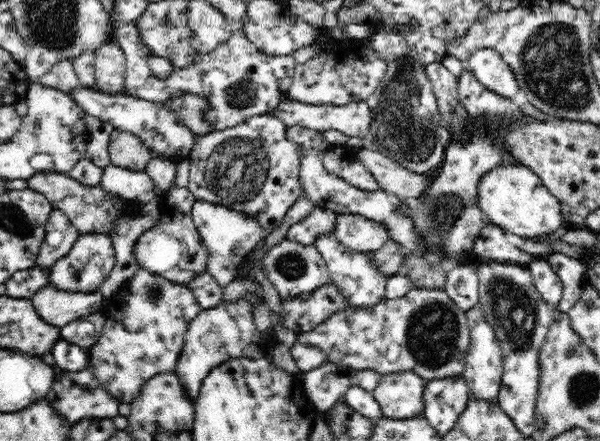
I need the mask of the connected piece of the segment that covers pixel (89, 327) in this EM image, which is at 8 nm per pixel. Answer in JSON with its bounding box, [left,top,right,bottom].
[59,311,105,350]

